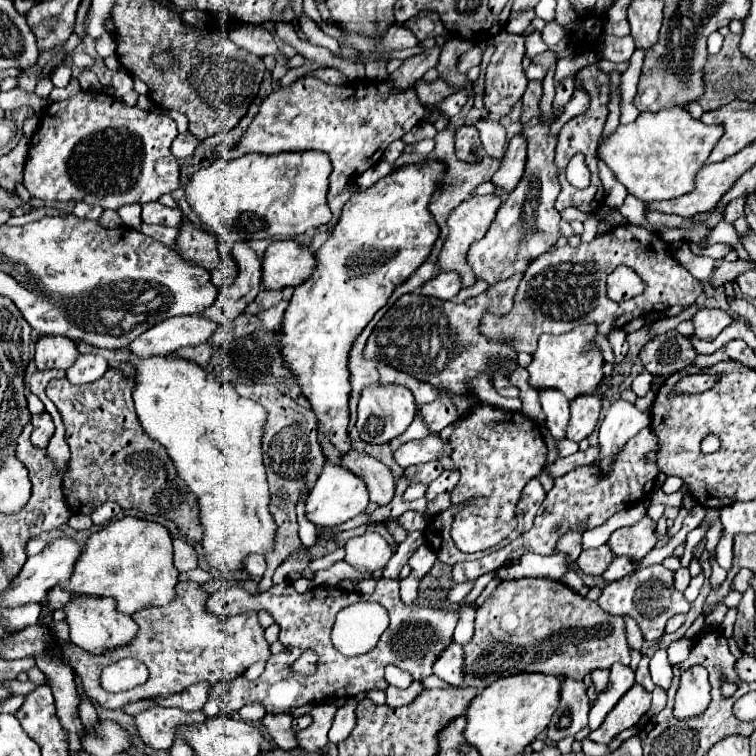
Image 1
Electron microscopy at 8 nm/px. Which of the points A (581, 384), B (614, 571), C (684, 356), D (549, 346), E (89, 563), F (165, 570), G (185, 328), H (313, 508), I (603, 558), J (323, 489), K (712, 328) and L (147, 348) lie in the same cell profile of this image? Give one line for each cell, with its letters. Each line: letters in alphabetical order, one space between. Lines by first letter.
A D
B
C
E F
G L
H J
I
K

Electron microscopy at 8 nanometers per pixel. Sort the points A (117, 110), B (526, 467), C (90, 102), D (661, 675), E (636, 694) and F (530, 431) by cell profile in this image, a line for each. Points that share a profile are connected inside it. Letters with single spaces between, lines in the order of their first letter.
A C
B F
D
E

